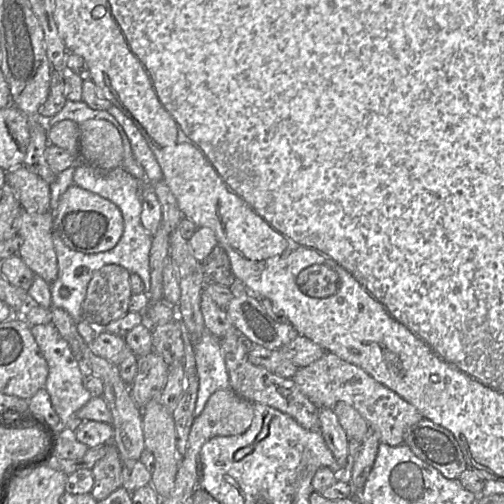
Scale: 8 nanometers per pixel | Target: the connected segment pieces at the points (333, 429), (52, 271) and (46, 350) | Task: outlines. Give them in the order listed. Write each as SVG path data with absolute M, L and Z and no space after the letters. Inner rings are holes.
M319 408L320 433L331 450L338 465L346 466L349 438L339 423L338 417L330 408Z
M21 207L18 235L21 246L18 256L47 283L53 283L58 275L58 264L52 241L52 222L54 214L28 213Z
M52 322L31 326L31 333L48 364L48 376L44 388L50 395L51 404L60 417L62 427L73 426L77 422L77 412L93 398L83 384L85 371L73 354L69 343L60 335Z

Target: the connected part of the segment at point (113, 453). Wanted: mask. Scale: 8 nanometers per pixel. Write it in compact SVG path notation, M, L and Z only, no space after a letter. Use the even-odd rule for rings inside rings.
M110 444L106 455L92 468L94 485L90 493L97 501L123 485L122 467L123 462L117 447Z

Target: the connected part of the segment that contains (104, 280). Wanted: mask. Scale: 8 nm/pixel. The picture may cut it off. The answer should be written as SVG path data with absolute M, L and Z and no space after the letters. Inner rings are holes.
M107 264L94 272L81 305L81 321L103 329L129 312L133 295L130 272L117 264Z

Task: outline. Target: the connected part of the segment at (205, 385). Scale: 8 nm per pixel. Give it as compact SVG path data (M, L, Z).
M207 331L194 344L199 380L194 418L202 413L208 399L216 390L230 388L230 378L220 339Z

